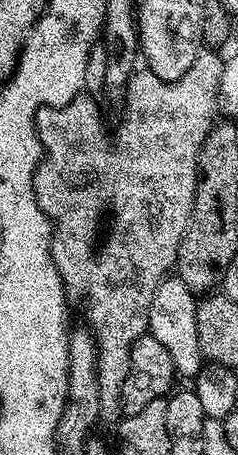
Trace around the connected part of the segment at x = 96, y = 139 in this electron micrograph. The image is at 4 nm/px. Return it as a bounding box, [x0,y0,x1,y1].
[32,49,222,392]

